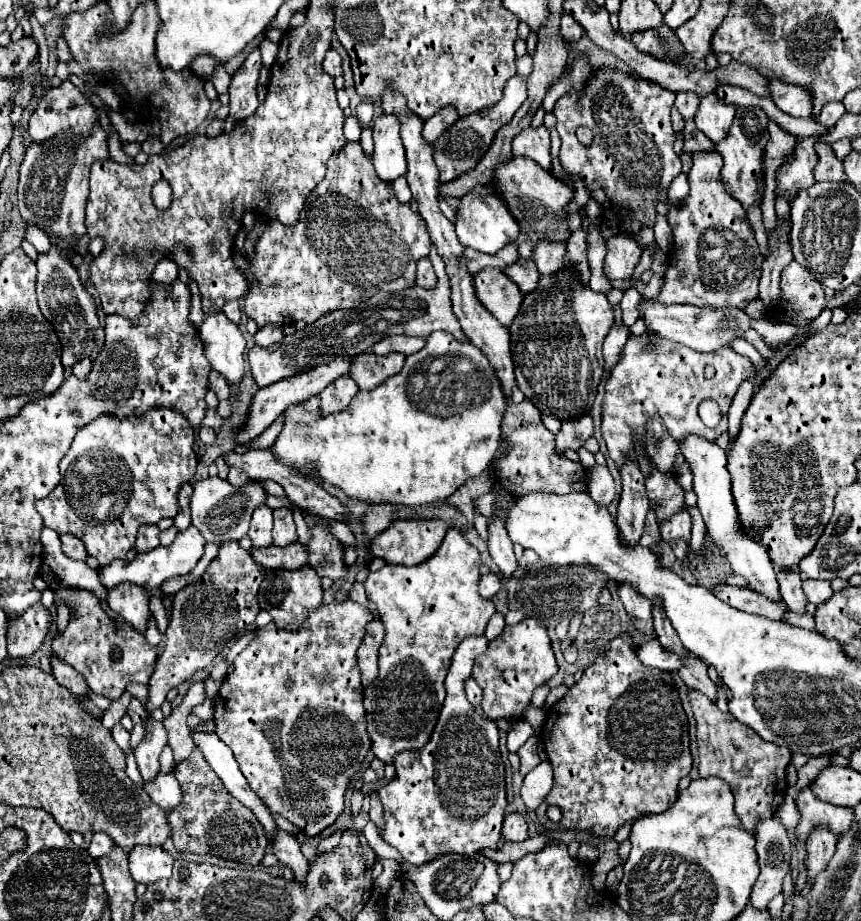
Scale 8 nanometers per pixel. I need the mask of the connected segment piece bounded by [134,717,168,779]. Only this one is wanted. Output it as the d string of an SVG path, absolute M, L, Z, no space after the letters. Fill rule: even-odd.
M148 717L146 719L146 735L134 751L136 761L138 761L138 769L144 779L154 779L156 773L160 771L158 757L160 757L166 743L168 743L168 735L166 735L164 725L160 721L154 721L152 717Z

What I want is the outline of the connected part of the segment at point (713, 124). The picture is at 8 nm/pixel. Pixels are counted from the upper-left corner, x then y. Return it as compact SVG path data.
M716 93L704 95L700 97L700 107L696 111L694 123L712 143L718 143L728 135L728 129L732 125L730 111L736 111L736 107L720 101Z

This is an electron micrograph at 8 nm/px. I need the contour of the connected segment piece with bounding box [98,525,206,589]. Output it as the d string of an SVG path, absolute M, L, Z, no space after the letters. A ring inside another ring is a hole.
M190 525L186 531L182 531L182 533L176 535L176 539L174 539L172 545L168 545L168 547L160 545L154 551L148 551L144 555L136 555L136 559L130 561L130 563L116 559L108 567L100 567L98 569L98 577L100 577L100 581L102 581L104 587L116 587L116 583L130 581L130 583L136 583L136 585L146 587L146 589L158 589L162 585L162 581L166 581L170 577L188 575L196 567L196 563L202 559L204 545L206 545L206 541L200 535L200 531L194 531L194 527Z

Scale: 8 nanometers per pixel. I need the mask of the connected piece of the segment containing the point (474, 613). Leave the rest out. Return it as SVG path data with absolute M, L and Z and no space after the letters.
M450 529L444 543L440 545L440 551L436 551L436 555L428 559L428 563L420 563L420 567L402 567L386 563L380 571L370 571L364 583L366 595L370 601L376 603L380 621L386 629L384 641L378 649L378 677L370 687L364 687L366 731L370 735L374 755L384 763L392 763L398 751L420 749L428 743L446 697L444 679L448 675L456 647L462 639L470 635L484 635L488 619L496 611L494 603L478 593L478 569L478 549L470 545L458 531Z

